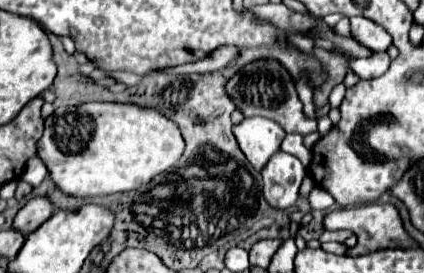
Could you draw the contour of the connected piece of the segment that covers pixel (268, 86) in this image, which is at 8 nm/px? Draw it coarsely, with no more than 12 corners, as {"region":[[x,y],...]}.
{"region":[[255,60],[225,86],[243,116],[289,134],[317,130],[295,82],[275,60]]}

